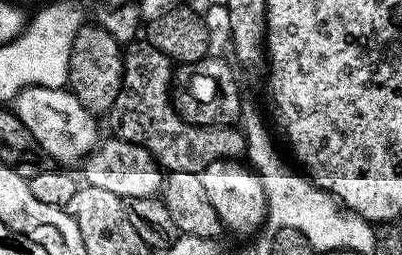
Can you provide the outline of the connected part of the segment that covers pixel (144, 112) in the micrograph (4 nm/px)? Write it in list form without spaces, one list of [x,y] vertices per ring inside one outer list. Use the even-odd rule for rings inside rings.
[[[135,41],[125,48],[122,56],[122,88],[108,112],[110,127],[114,130],[111,131],[113,138],[148,149],[159,167],[167,172],[200,173],[221,159],[241,160],[246,154],[246,139],[237,126],[198,127],[183,116],[183,120],[178,116],[179,108],[172,102],[172,87],[170,91],[173,69],[171,59],[150,43]]]

